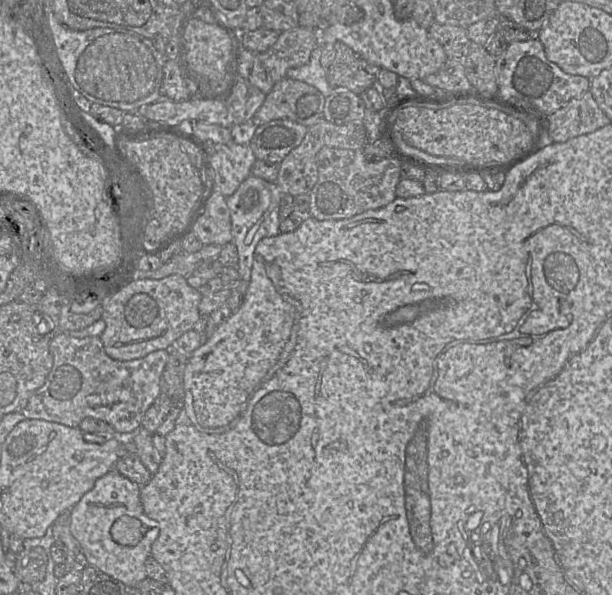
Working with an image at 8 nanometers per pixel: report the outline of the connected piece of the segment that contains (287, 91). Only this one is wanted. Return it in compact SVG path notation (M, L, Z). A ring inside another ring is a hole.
M285 77L272 90L252 118L256 126L286 119L311 127L324 116L326 97L314 86Z

